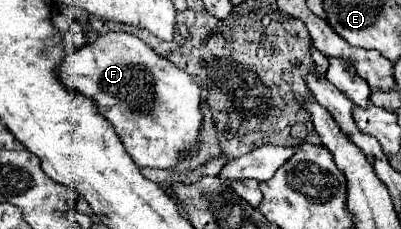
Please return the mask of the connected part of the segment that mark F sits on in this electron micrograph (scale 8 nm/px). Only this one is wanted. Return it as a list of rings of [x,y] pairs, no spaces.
[[[106,32],[100,34],[94,42],[86,42],[82,48],[76,48],[72,52],[68,52],[68,58],[64,58],[64,62],[60,64],[60,80],[74,92],[74,94],[82,94],[86,98],[90,98],[96,106],[98,112],[114,126],[114,132],[120,136],[122,142],[126,142],[126,152],[130,154],[130,158],[136,162],[136,166],[148,166],[148,168],[170,168],[178,162],[178,154],[182,150],[190,150],[196,142],[196,138],[200,136],[200,126],[202,126],[202,114],[200,114],[200,88],[198,84],[192,80],[192,76],[188,76],[184,70],[176,68],[172,62],[168,62],[166,58],[158,56],[148,44],[144,44],[138,36],[128,34],[128,32]]]

